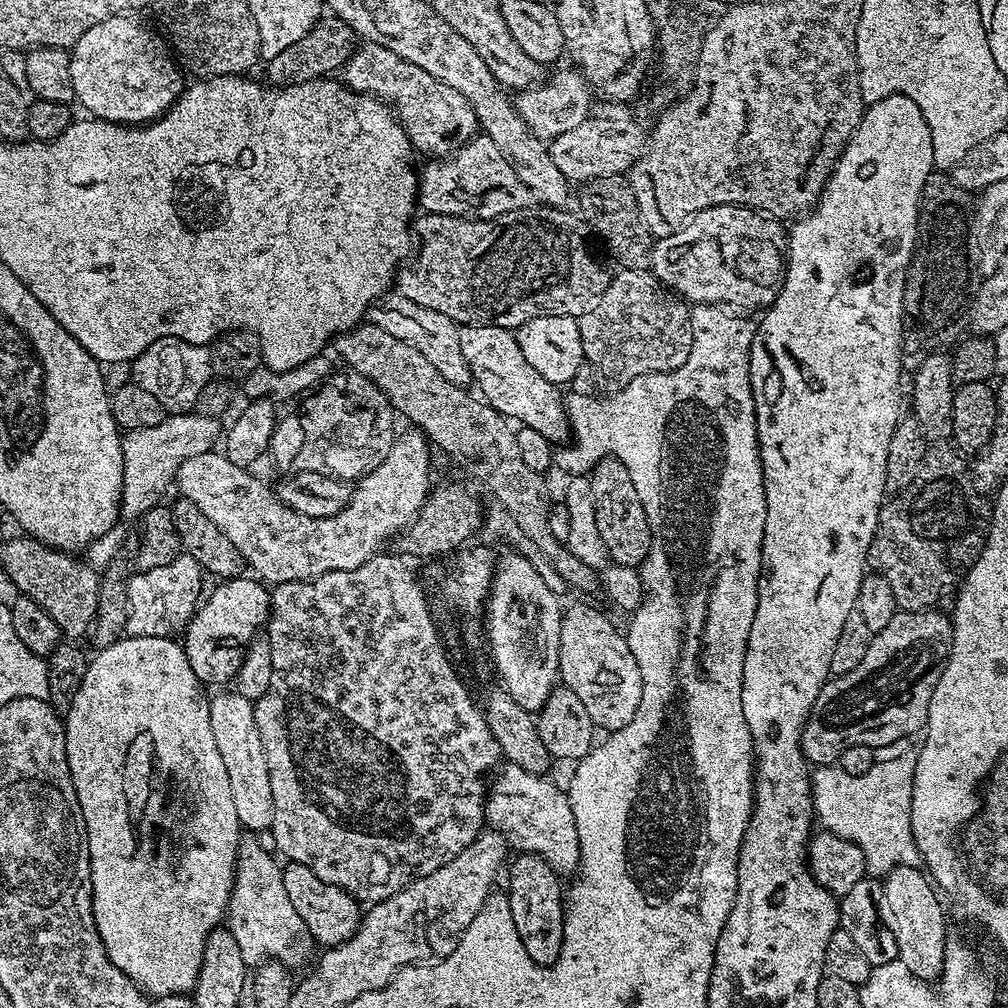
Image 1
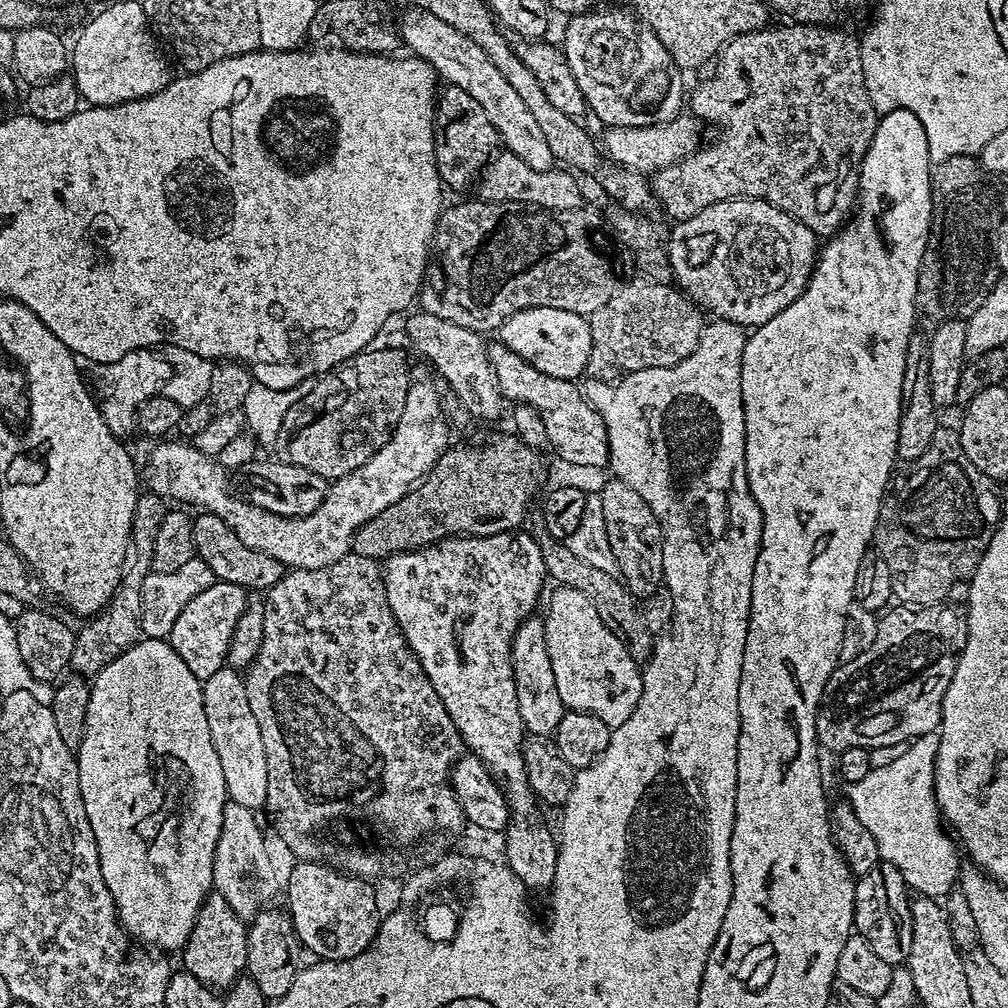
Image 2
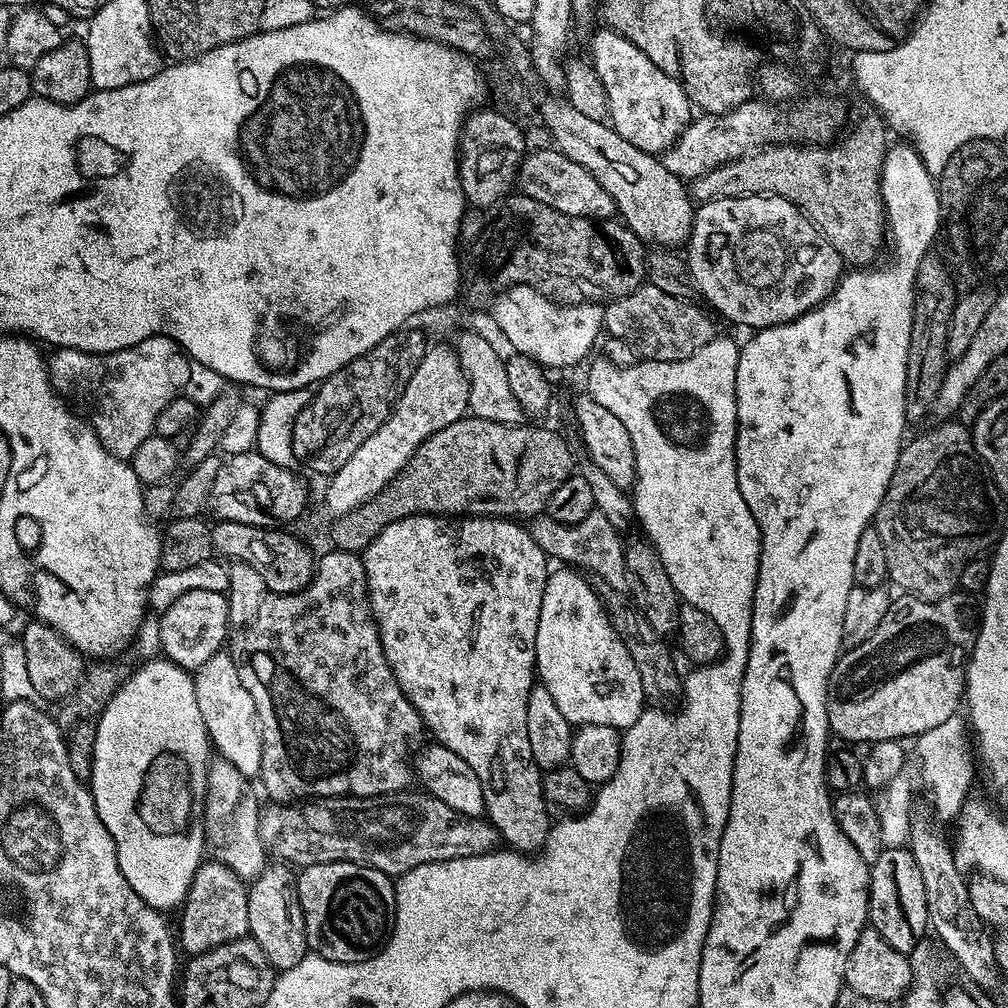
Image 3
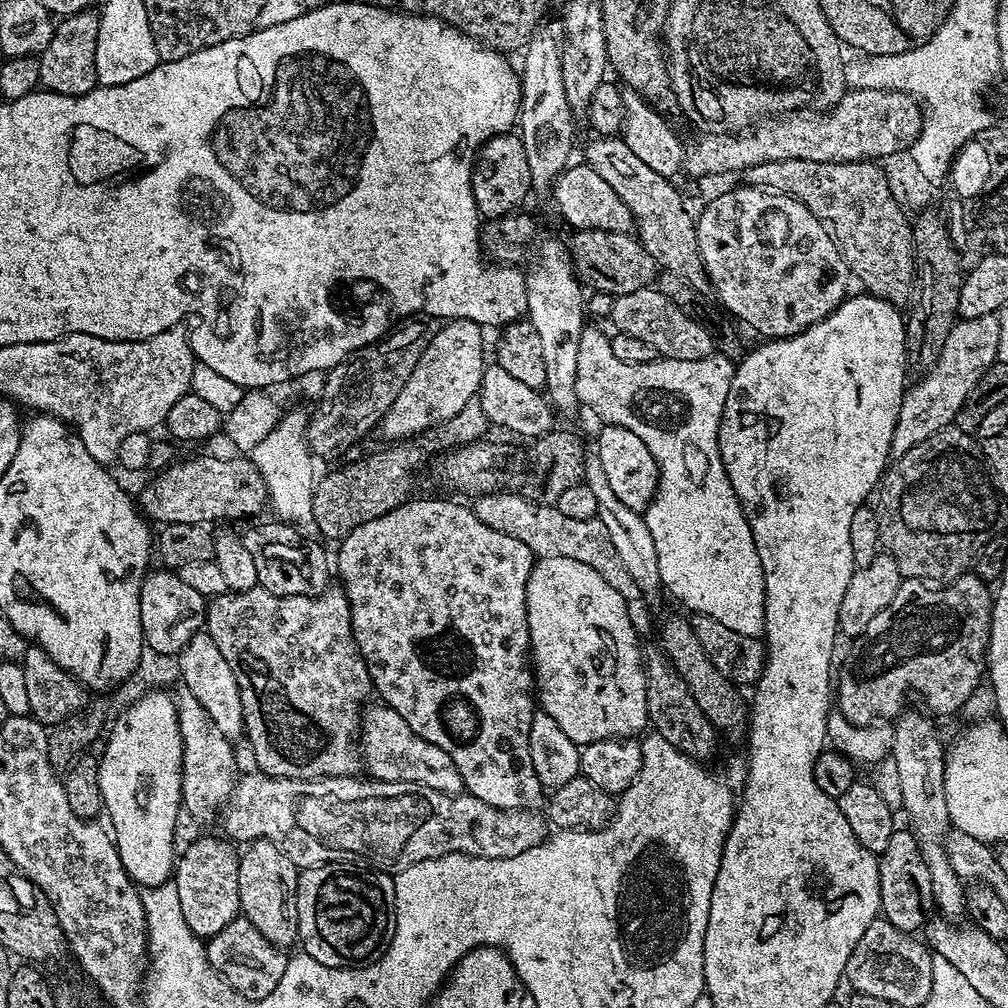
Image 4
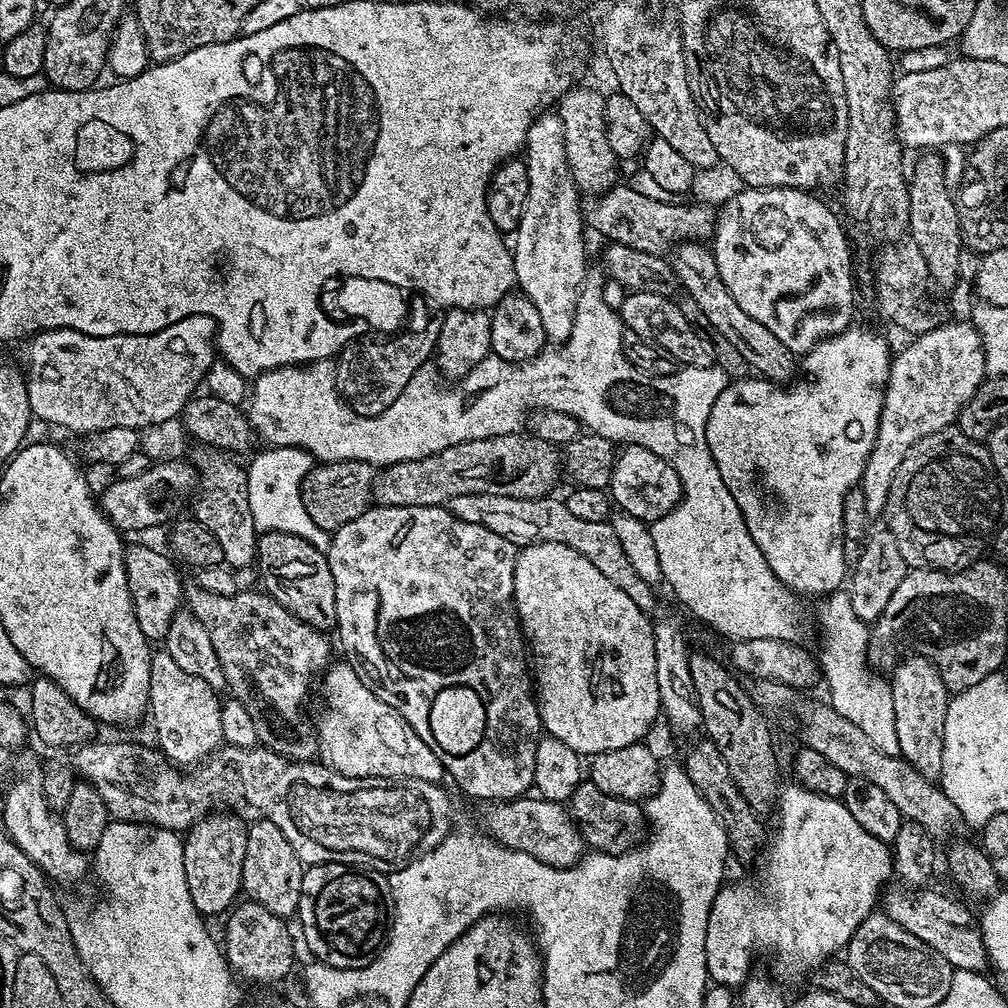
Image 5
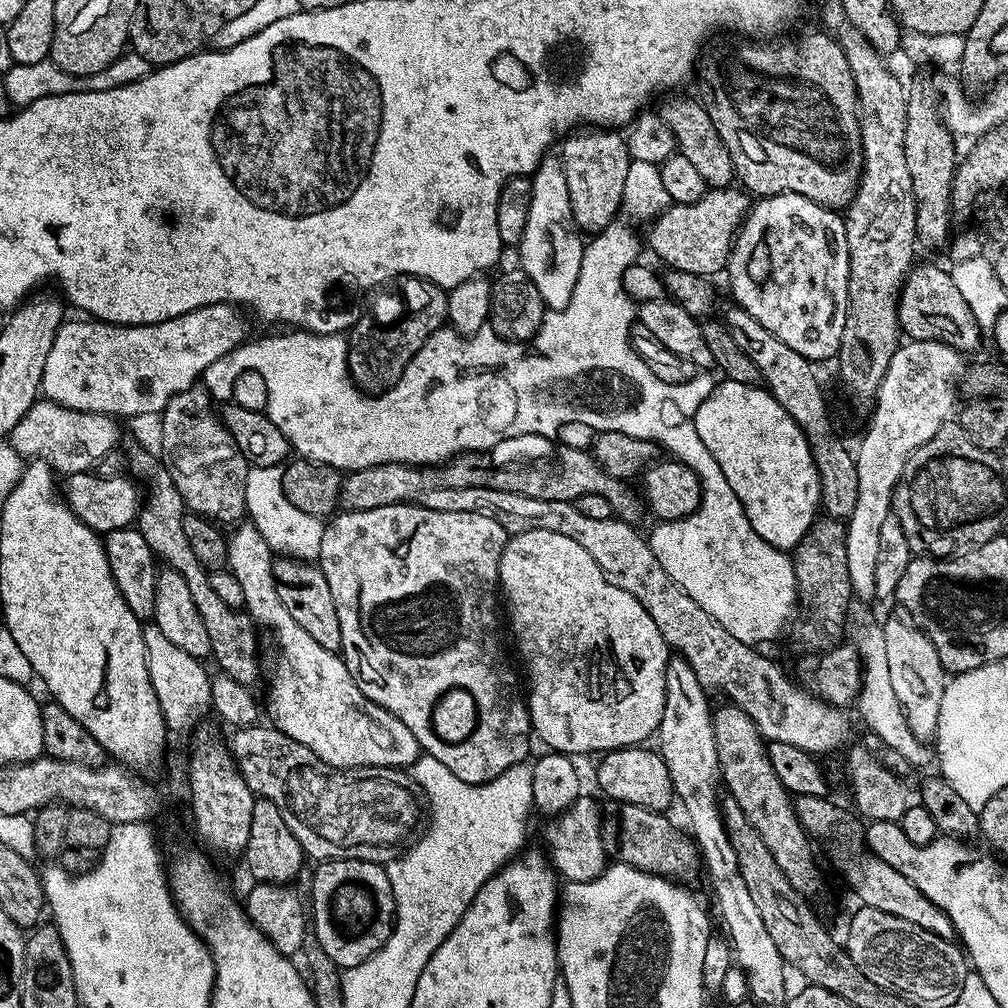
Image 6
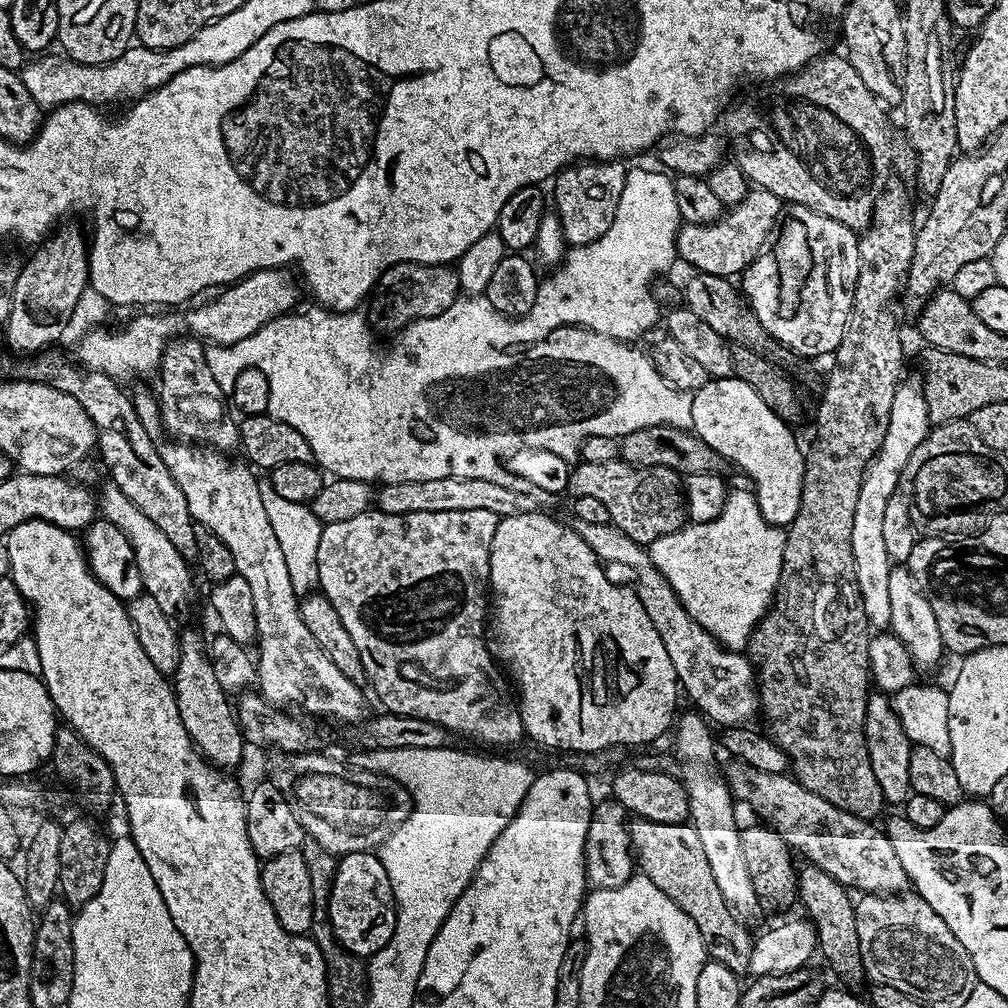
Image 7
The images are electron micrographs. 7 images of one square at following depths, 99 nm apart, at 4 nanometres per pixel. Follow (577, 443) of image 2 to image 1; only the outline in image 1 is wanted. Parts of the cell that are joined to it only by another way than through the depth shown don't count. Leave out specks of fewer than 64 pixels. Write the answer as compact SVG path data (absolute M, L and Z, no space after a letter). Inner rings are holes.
M473 324L459 329L459 342L471 379L480 387L479 395L490 407L517 425L538 430L538 434L554 446L563 445L569 439L569 422L561 389L542 378L542 374L526 362L522 350L518 350L515 331Z

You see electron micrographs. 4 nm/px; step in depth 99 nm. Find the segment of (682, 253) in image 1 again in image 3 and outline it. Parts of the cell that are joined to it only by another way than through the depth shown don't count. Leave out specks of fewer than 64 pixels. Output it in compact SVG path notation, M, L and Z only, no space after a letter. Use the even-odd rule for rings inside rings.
M767 194L763 196L722 198L721 200L710 200L701 203L699 207L695 209L692 218L692 237L688 239L686 251L688 251L688 256L686 255L688 275L694 285L695 291L697 293L701 292L701 294L704 295L705 301L703 300L703 303L707 305L713 313L721 312L730 323L745 324L746 327L752 328L751 330L773 328L779 324L789 324L791 320L796 320L802 314L806 314L810 311L810 309L817 308L822 301L832 295L846 268L845 261L841 260L838 250L834 250L834 246L830 246L830 242L826 242L824 235L812 225L811 220L809 220L800 209L795 208L786 198Z

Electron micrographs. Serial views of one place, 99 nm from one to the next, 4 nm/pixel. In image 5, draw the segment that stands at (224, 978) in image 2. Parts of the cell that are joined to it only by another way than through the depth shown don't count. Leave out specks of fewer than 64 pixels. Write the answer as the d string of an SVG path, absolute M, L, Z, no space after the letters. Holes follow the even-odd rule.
M216 815L204 816L183 837L186 886L190 886L190 898L194 898L194 906L205 918L227 913L237 903L242 892L242 862L246 858L248 824L236 816Z

